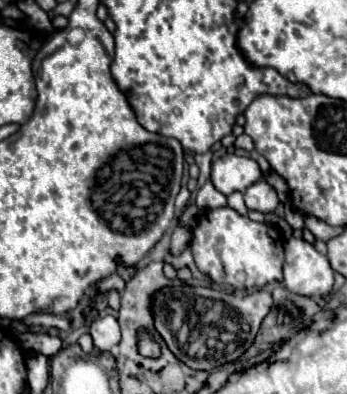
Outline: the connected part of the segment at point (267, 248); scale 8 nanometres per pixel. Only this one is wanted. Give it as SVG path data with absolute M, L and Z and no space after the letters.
M220 207L198 217L198 223L192 231L190 251L194 255L196 267L214 283L230 283L236 289L260 289L266 283L282 281L282 243L282 235L276 227L242 217L230 207Z

